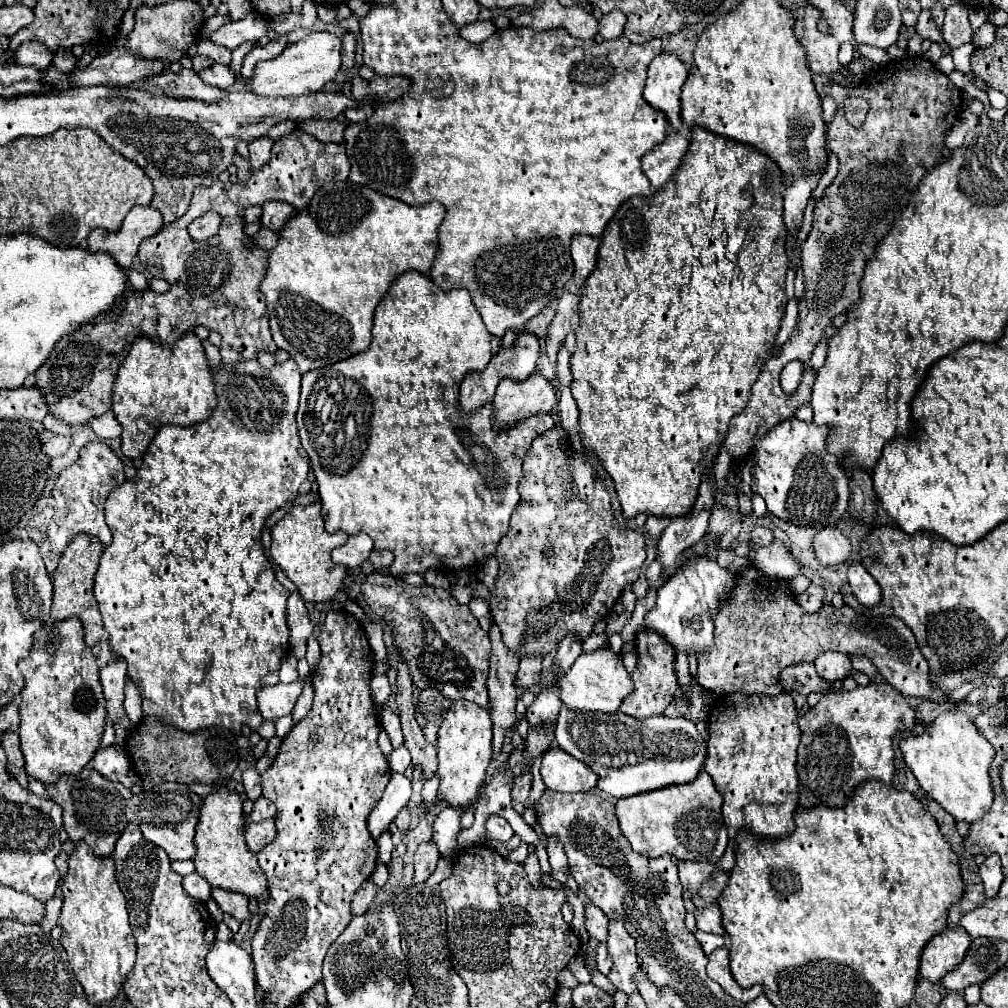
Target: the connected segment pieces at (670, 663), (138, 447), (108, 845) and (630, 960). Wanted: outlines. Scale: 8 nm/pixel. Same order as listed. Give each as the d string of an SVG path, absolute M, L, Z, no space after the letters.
M640 629L636 633L636 647L634 647L636 655L638 655L638 663L634 673L630 675L632 683L634 683L634 691L622 701L620 711L636 717L636 719L646 719L646 717L654 717L654 715L662 715L664 709L672 703L672 695L678 687L676 681L676 671L674 671L674 647L662 639L662 635L658 635L652 629Z
M190 331L182 335L174 345L160 345L150 341L148 337L138 337L136 343L132 345L128 357L122 361L116 381L112 387L112 411L122 425L122 453L130 459L142 457L148 445L152 443L152 437L162 425L196 425L208 419L208 415L216 407L216 393L214 393L214 381L210 373L208 359L204 355L202 341Z
M84 767L78 775L62 775L62 779L58 779L56 783L46 785L46 791L48 797L62 807L64 829L68 831L74 843L86 841L98 853L98 857L112 855L114 843L128 825L126 815L122 811L124 799L112 781L102 777L96 769Z
M610 919L606 947L608 947L608 953L610 953L612 961L614 961L612 971L608 973L608 979L622 993L636 991L632 975L634 975L634 971L638 971L638 957L636 957L636 951L634 951L634 939L624 929L622 919Z

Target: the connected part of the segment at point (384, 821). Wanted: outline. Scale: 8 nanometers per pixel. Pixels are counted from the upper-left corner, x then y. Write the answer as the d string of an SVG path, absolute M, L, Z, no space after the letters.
M392 773L392 779L382 799L374 805L374 809L368 815L368 831L372 839L378 839L382 833L390 829L390 823L408 801L410 795L406 795L406 777L402 773Z

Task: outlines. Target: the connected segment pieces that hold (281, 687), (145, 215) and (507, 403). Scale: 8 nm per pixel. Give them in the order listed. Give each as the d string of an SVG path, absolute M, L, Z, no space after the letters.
M310 675L306 679L298 679L294 683L276 683L262 687L258 691L258 711L266 721L276 721L288 713L292 713L296 699L302 693L302 685L310 683Z
M132 207L126 215L122 229L118 233L108 233L102 229L94 229L88 235L86 249L92 253L110 253L110 257L122 267L130 269L132 259L138 253L138 245L144 237L156 235L162 229L162 215L152 207Z
M532 373L522 383L510 383L510 379L504 379L492 401L492 429L508 431L540 411L552 411L554 403L554 387L540 373Z

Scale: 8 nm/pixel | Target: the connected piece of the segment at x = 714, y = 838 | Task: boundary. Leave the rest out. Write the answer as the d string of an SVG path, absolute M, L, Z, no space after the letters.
M700 771L690 783L618 799L616 817L620 821L620 831L630 841L632 849L646 857L670 853L678 861L718 863L728 845L728 833L722 819L722 795L716 791L714 781L706 771Z

